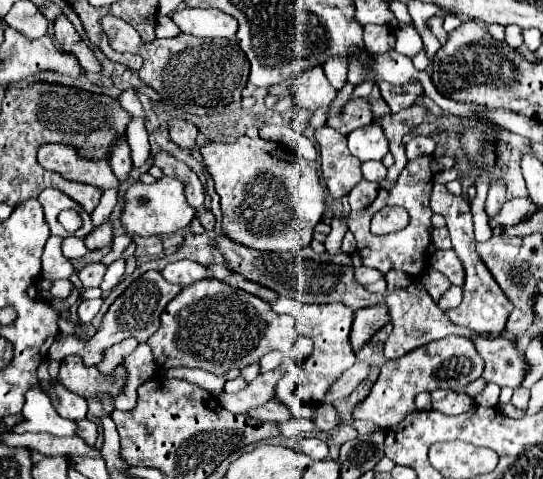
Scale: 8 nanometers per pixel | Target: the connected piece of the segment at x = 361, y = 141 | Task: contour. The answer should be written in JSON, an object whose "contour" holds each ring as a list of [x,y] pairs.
{"contour":[[[377,124],[357,128],[347,138],[349,138],[349,152],[357,156],[361,162],[383,160],[383,156],[389,152],[389,142]]]}

